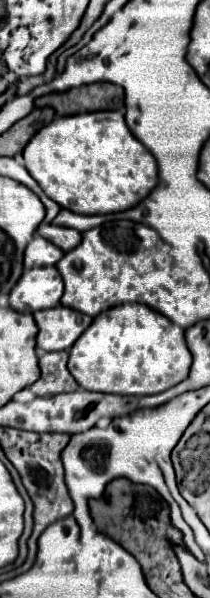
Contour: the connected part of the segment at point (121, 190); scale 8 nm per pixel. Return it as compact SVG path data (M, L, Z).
M92 111L56 117L22 151L28 173L60 207L82 213L116 213L140 203L158 183L156 159L130 133L120 111Z

